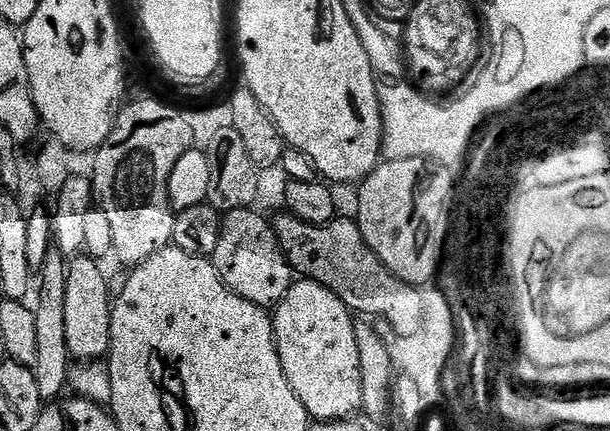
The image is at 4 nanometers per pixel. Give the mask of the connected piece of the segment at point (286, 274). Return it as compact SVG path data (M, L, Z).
M254 208L238 209L222 214L223 226L221 239L217 239L217 251L213 255L213 264L217 275L241 299L264 307L274 307L289 291L293 280L291 264L281 251L272 222Z

